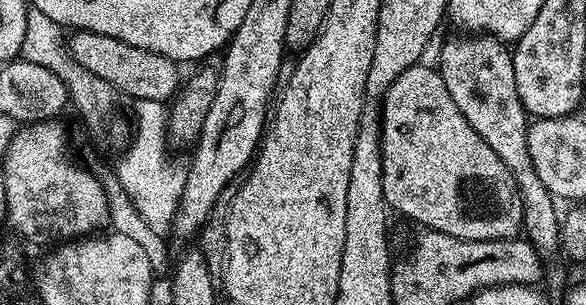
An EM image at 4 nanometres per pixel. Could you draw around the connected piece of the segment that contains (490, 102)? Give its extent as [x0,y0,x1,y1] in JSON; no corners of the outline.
[437,35,560,255]

